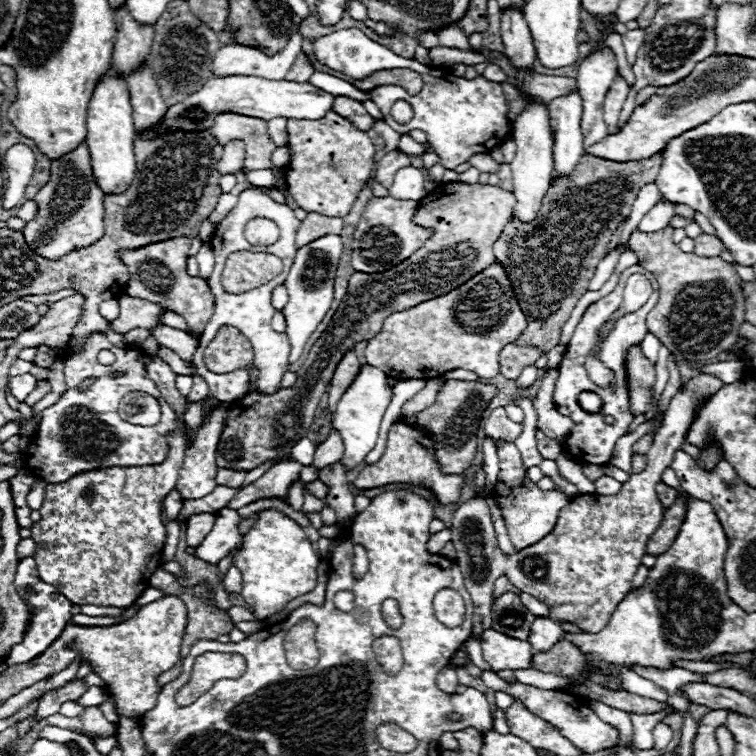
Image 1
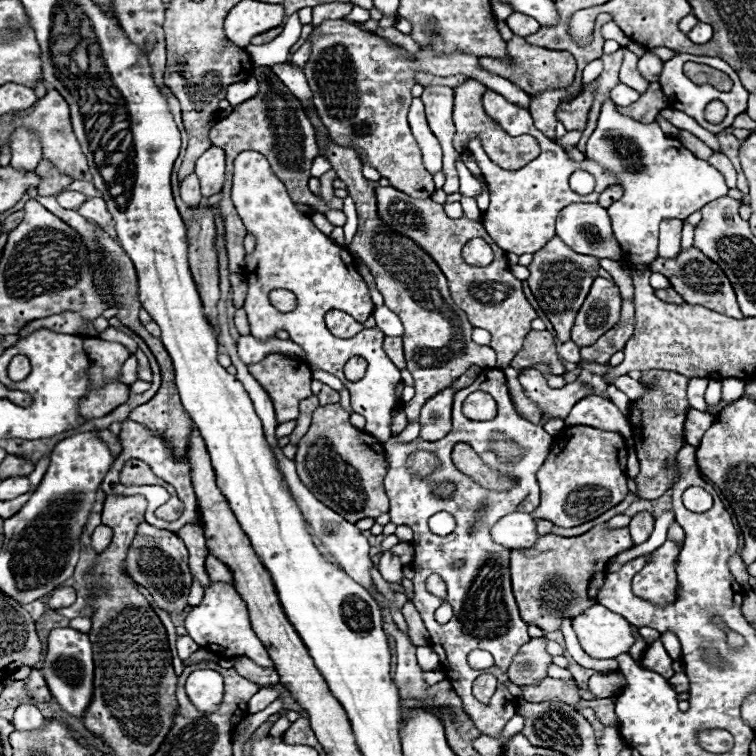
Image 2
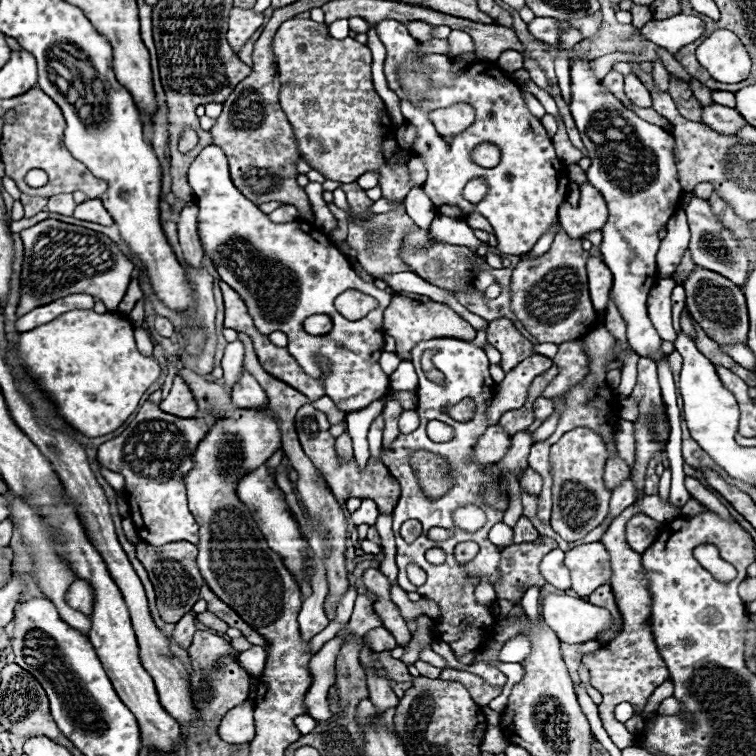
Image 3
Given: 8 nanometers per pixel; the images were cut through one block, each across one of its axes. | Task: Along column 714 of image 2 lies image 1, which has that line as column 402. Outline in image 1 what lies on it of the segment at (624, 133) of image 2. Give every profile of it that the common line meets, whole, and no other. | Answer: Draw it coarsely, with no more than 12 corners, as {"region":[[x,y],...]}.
{"region":[[410,166],[402,168],[390,196],[420,200],[426,196],[424,174]]}

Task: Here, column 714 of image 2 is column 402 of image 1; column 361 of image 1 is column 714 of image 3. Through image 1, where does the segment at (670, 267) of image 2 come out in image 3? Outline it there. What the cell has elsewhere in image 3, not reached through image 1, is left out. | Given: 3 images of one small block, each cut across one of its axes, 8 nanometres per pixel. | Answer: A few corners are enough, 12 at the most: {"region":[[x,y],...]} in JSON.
{"region":[[704,268],[684,284],[690,316],[718,344],[746,344],[746,298]]}

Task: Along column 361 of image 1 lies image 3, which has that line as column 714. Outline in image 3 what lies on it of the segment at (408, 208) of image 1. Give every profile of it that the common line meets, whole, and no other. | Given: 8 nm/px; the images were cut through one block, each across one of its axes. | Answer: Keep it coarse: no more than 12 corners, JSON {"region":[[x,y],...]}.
{"region":[[708,200],[684,208],[696,264],[742,288],[744,246],[724,234]]}

